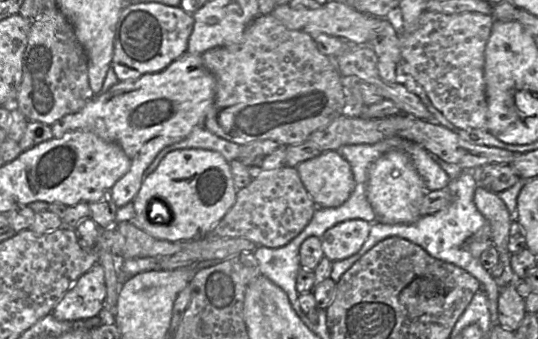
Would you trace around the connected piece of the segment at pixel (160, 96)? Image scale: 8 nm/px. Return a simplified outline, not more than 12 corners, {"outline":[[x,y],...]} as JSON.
{"outline":[[186,52],[50,127],[123,149],[109,191],[133,201],[163,148],[203,126],[215,77]]}

